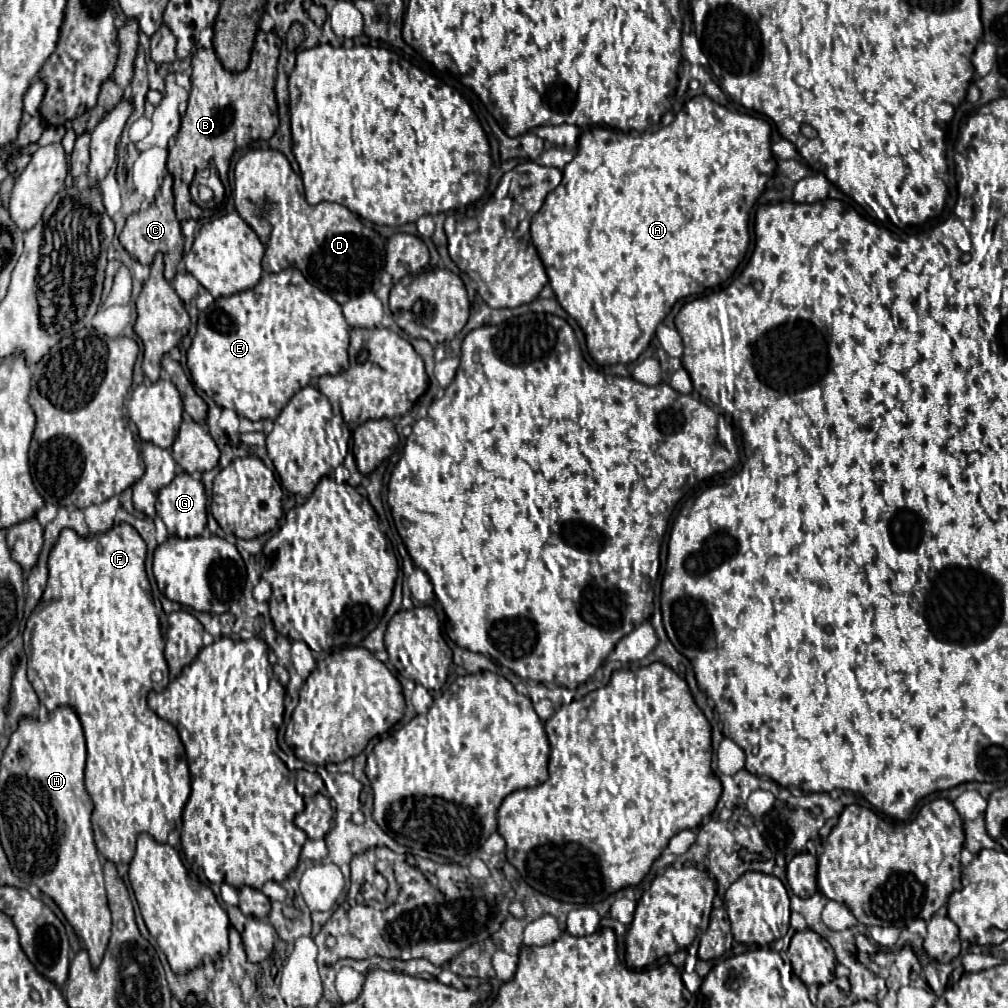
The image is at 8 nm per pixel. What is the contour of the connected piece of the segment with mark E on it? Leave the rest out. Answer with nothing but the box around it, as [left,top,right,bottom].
[187,268,349,420]

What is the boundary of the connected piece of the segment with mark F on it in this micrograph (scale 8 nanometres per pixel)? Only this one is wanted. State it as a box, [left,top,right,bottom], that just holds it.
[25,524,191,864]

